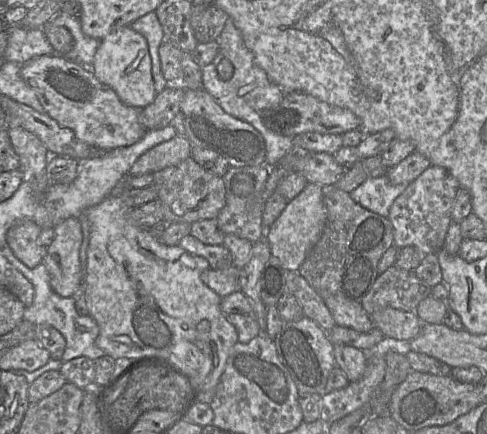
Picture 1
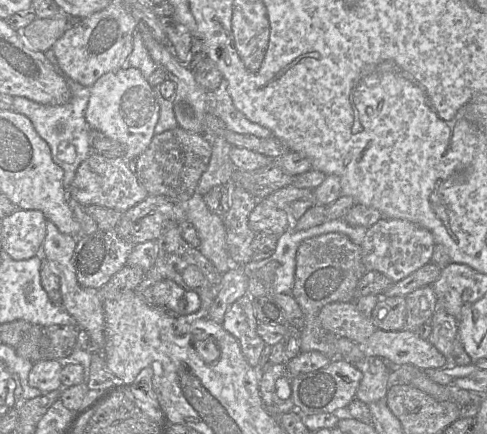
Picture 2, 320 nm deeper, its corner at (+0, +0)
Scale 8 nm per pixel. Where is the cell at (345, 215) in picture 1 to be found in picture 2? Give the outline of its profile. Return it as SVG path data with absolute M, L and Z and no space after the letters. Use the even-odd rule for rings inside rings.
M332 232L307 238L301 242L297 249L294 286L291 295L300 305L305 322L301 328L301 352L318 351L332 360L337 358L337 349L334 346L334 334L328 332L319 320L320 310L333 302L354 302L355 290L360 279L365 275L366 269L362 262L361 246L356 245L351 239L342 233Z

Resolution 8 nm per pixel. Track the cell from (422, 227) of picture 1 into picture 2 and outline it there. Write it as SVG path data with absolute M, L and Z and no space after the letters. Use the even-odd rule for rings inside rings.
M382 218L367 229L361 245L362 262L366 272L378 271L396 283L427 265L434 248L434 237L428 229L408 220Z

